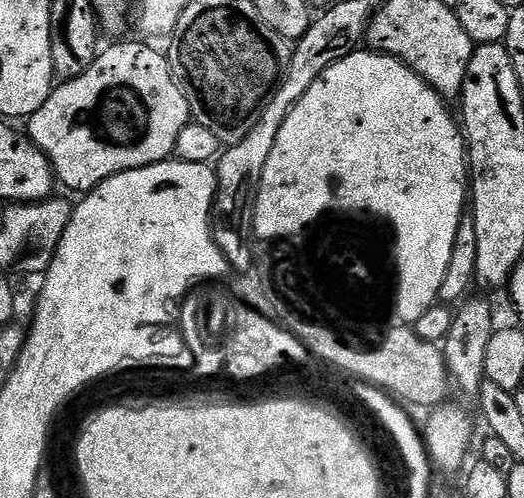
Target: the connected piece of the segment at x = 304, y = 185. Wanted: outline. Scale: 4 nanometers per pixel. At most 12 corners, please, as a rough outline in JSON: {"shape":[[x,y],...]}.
{"shape":[[374,50],[273,142],[253,232],[323,208],[399,228],[399,312],[437,304],[469,204],[448,101]]}

